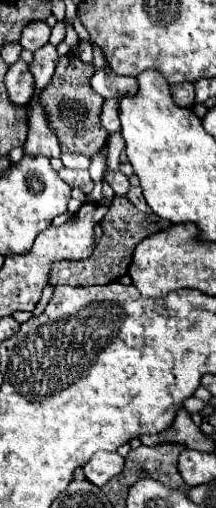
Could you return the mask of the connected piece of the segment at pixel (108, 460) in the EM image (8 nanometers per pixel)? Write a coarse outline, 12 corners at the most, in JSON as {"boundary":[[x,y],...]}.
{"boundary":[[98,451],[83,467],[87,479],[105,485],[123,469],[117,452]]}

